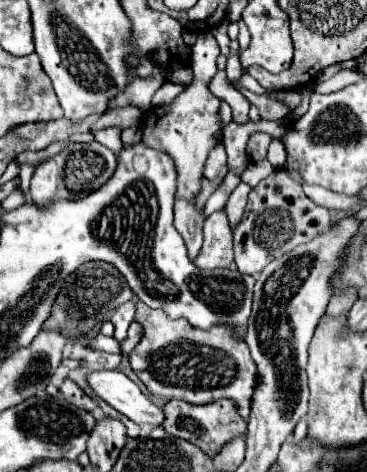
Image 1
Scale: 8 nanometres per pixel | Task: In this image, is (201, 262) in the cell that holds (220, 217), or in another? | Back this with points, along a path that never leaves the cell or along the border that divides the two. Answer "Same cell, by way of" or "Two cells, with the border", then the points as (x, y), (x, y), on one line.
Same cell, by way of (220, 245)

